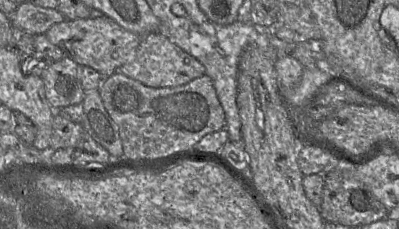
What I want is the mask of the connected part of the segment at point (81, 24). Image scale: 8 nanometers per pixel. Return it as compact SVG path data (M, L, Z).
M108 16L64 20L52 25L45 33L47 39L59 46L64 55L78 65L89 66L104 77L110 76L135 55L142 36L121 27Z

